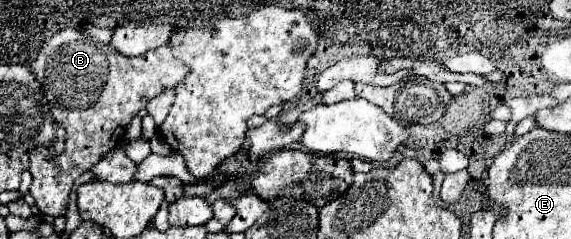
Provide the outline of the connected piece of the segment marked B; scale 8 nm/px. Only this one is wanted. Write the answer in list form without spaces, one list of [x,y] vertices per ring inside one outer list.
[[[72,29],[56,33],[38,53],[30,69],[42,85],[52,117],[66,129],[62,153],[50,155],[44,147],[38,147],[30,155],[30,173],[34,177],[30,195],[42,215],[54,217],[66,215],[72,183],[82,173],[90,171],[108,151],[118,147],[130,119],[138,115],[150,99],[164,89],[174,89],[190,73],[182,61],[174,59],[170,45],[162,45],[138,57],[122,57],[108,43],[94,41]]]

